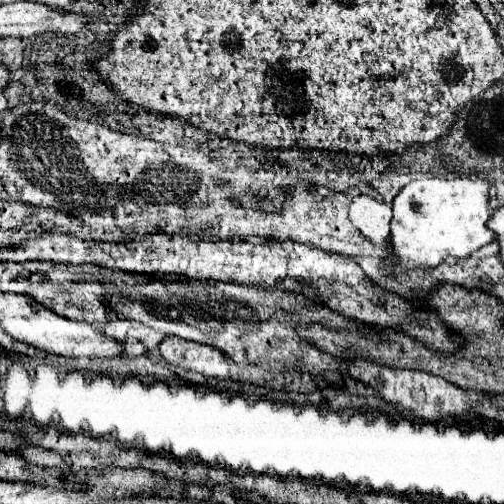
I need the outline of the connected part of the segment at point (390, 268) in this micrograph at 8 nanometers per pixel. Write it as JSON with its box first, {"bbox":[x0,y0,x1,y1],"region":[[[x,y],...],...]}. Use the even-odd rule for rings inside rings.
{"bbox":[384,173,494,275],"region":[[[466,173],[456,179],[418,179],[410,181],[392,203],[392,223],[390,223],[390,255],[392,259],[384,261],[384,275],[406,273],[410,269],[434,269],[446,257],[470,257],[480,247],[494,241],[492,231],[488,231],[486,221],[490,217],[488,207],[488,189],[490,183],[478,173]]]}

